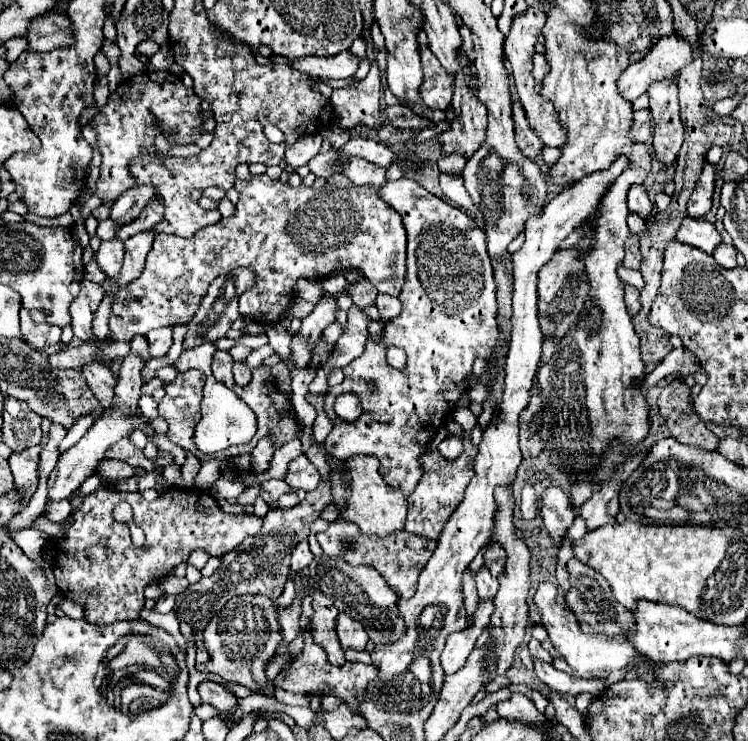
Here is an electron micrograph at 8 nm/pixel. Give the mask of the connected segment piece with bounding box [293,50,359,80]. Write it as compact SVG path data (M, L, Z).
M349 50L333 56L333 60L305 58L305 60L293 62L293 68L303 70L305 74L317 76L321 80L325 80L325 78L351 78L357 72L357 66L359 66L359 60Z

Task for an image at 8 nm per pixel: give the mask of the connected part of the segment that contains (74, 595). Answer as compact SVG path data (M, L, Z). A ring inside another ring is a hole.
M99 488L85 496L81 506L75 508L63 522L63 534L51 540L53 572L61 594L83 606L85 620L95 626L109 626L117 620L139 620L145 586L161 582L171 570L185 562L197 548L209 556L221 558L237 548L245 538L259 534L263 518L257 514L227 514L213 498L205 502L203 492L185 492L169 488L157 500L147 502L139 492L119 492L115 488ZM129 502L133 508L133 524L145 532L145 544L135 546L129 536L129 524L113 518L113 508Z

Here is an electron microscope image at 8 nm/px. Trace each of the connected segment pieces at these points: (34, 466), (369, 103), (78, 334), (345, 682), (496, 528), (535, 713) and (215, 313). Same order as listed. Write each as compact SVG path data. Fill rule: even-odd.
M41 444L27 448L25 452L13 452L9 456L11 472L15 478L15 486L25 494L23 504L29 502L31 494L37 490L39 484L39 456L41 456Z
M373 58L369 74L357 86L333 90L331 104L341 128L353 128L355 124L383 128L385 118L381 114L381 68L377 58Z
M83 280L79 296L69 306L73 334L75 334L75 338L79 338L85 344L97 344L97 340L93 338L91 324L93 324L93 314L97 312L97 306L101 304L103 296L105 296L103 284Z
M309 626L309 630L303 632L303 640L305 640L305 648L299 656L293 658L291 666L285 668L275 680L273 680L273 686L275 688L283 688L283 690L289 690L289 692L299 692L299 694L319 694L319 696L325 696L325 694L331 694L339 700L345 700L349 704L351 710L359 710L361 702L365 700L367 696L367 686L373 678L377 678L377 666L373 664L363 664L363 662L345 662L341 666L333 666L329 660L327 660L327 652L313 640L313 630Z
M509 484L509 486L497 486L493 494L495 494L497 512L495 512L495 518L493 518L493 536L491 536L491 540L493 540L493 542L499 542L499 544L505 548L505 552L507 552L505 572L499 576L499 592L497 592L497 596L493 598L493 602L495 602L495 612L493 612L493 616L491 616L491 624L489 624L489 628L491 628L491 636L489 636L489 640L497 640L497 652L501 652L501 660L497 660L497 672L491 672L491 674L485 676L485 684L483 684L483 688L475 695L470 704L477 704L486 697L485 686L489 683L491 678L495 678L495 676L503 676L503 674L507 674L507 672L511 670L511 666L513 666L513 662L515 662L515 650L521 646L523 636L525 636L525 626L529 624L527 594L529 594L529 586L531 586L531 552L529 552L529 548L527 548L527 544L525 544L521 538L515 536L517 528L515 528L515 524L513 524L513 506L515 506L515 500L513 500L513 484Z
M511 694L509 700L503 700L497 704L497 714L501 718L515 718L515 720L525 720L531 724L543 724L545 718L543 714L535 708L533 700L525 698L523 694Z
M219 276L211 282L205 298L193 320L187 324L187 336L183 340L183 348L197 346L197 336L213 342L223 338L233 320L239 318L239 292L231 278Z

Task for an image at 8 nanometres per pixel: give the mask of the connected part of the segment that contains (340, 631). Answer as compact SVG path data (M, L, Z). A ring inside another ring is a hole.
M341 612L339 618L337 618L337 636L339 636L339 642L343 646L343 650L363 650L369 636L367 632L361 628L361 624L357 624L349 614Z

